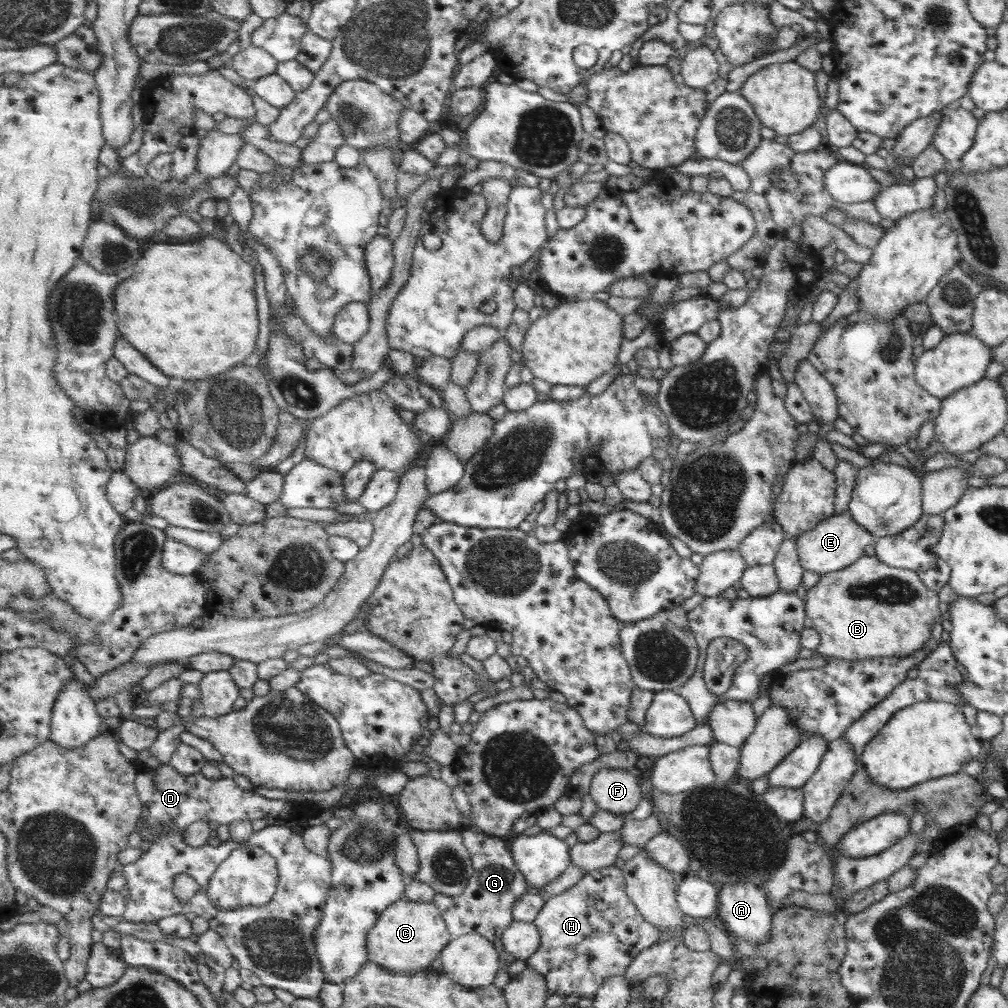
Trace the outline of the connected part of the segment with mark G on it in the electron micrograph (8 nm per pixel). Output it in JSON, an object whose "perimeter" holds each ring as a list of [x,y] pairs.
{"perimeter":[[[465,828],[461,833],[472,855],[474,873],[461,896],[451,897],[436,893],[433,903],[440,908],[449,933],[452,933],[452,939],[469,933],[479,933],[492,941],[497,951],[503,952],[503,934],[515,919],[512,908],[516,906],[520,896],[527,892],[530,884],[524,873],[517,868],[511,848],[507,848],[507,844],[499,837],[471,828]]]}

